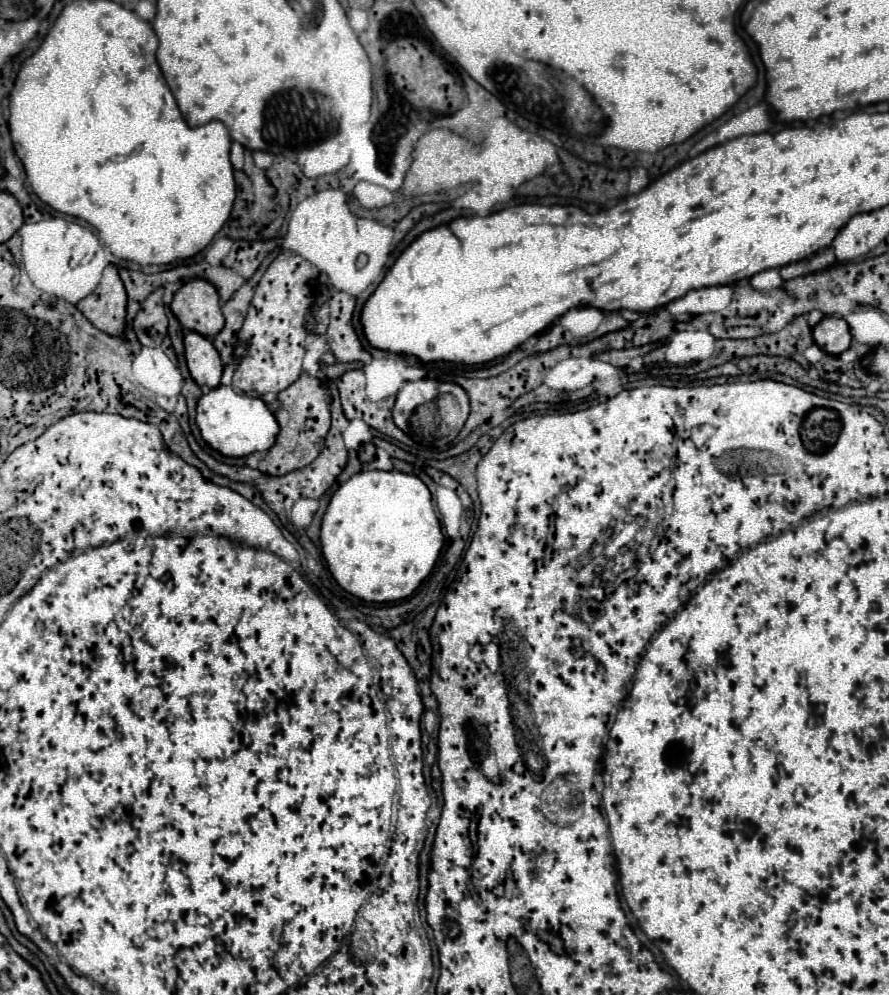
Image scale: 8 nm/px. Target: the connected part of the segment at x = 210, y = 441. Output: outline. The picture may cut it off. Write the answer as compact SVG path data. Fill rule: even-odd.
M225 385L201 395L195 423L205 443L225 457L245 457L257 451L269 451L279 433L277 419L261 397L251 397Z

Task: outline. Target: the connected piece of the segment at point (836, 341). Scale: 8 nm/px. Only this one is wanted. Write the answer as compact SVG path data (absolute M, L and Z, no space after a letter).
M827 315L813 327L813 339L815 343L829 355L839 355L849 349L851 333L849 325L843 317Z

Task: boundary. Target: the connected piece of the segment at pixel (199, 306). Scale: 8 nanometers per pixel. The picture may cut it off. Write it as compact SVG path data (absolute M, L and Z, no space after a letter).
M205 279L183 283L169 307L185 329L201 333L207 339L213 339L225 325L217 289Z

